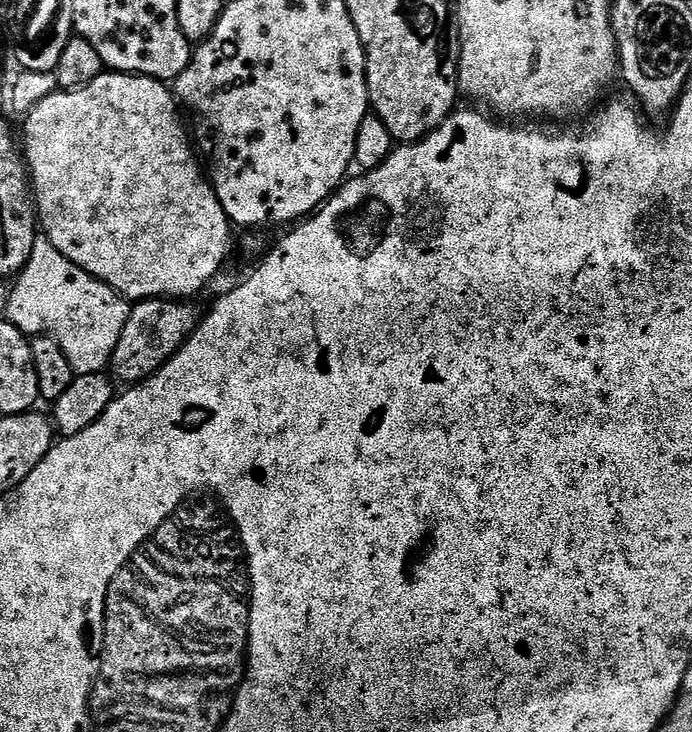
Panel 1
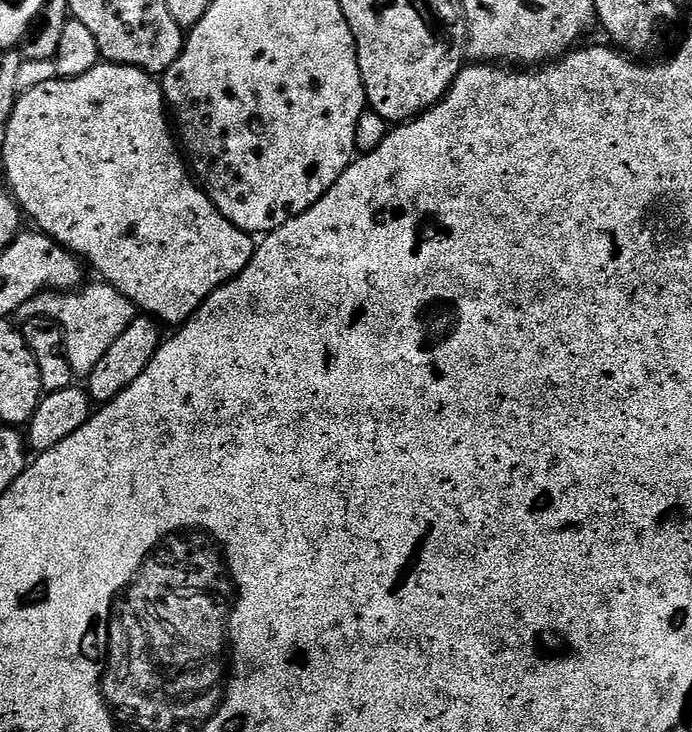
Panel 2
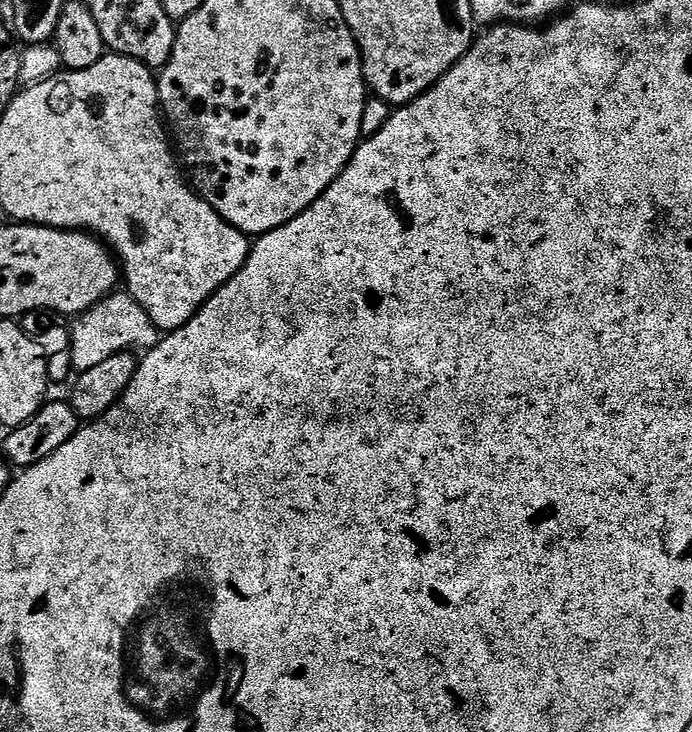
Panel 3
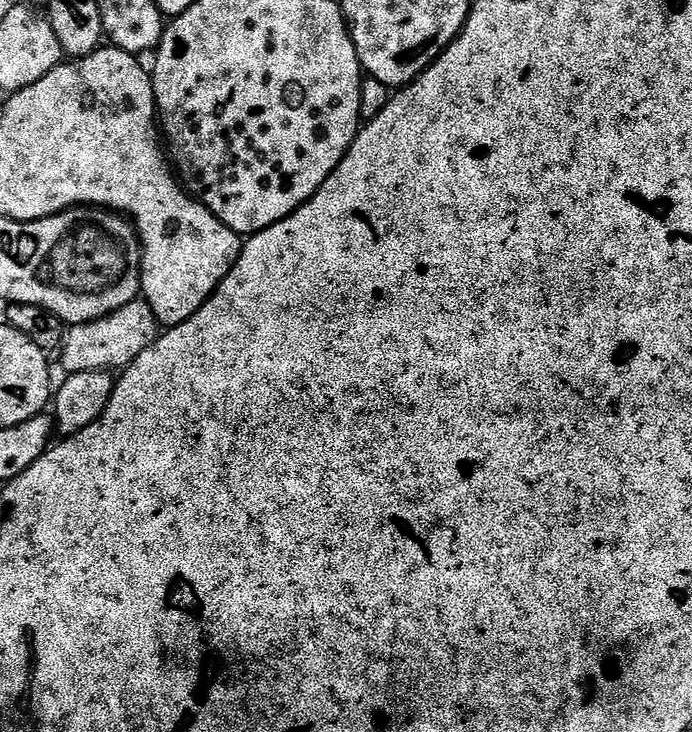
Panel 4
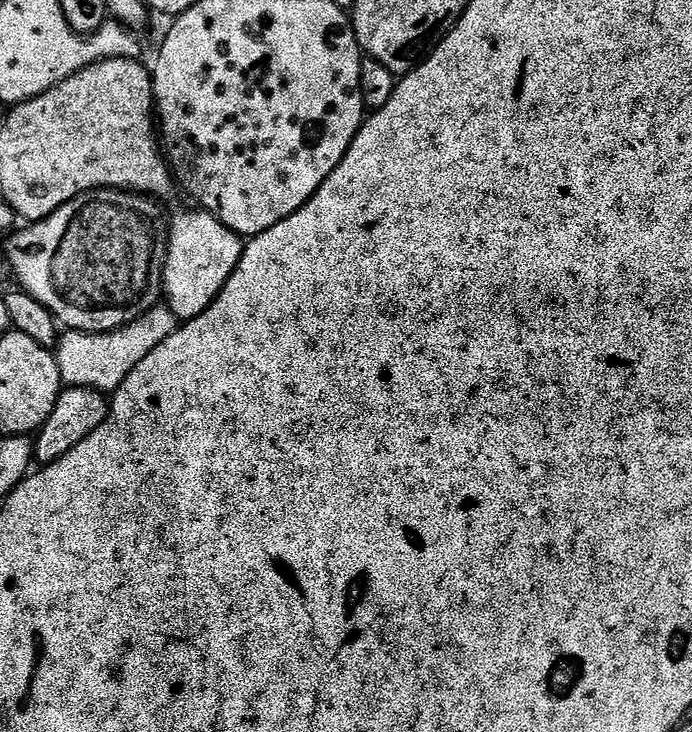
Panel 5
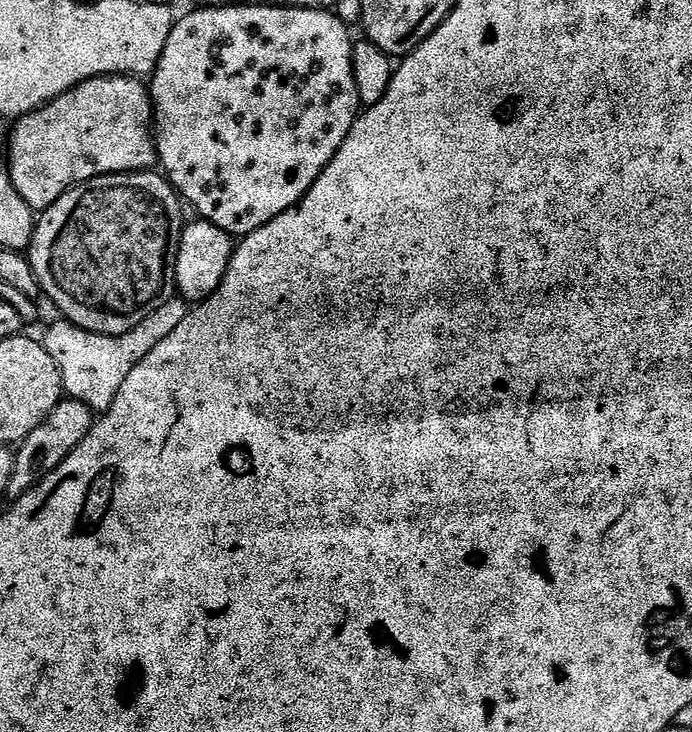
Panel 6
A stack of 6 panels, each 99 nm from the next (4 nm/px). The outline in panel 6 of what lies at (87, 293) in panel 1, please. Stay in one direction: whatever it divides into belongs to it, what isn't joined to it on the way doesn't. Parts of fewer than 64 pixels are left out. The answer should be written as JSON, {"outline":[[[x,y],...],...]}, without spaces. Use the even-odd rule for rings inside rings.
{"outline":[[[183,299],[167,300],[161,308],[154,310],[154,314],[150,314],[150,318],[138,322],[138,326],[134,326],[121,336],[103,336],[97,332],[87,332],[76,324],[60,318],[57,319],[57,324],[52,324],[45,330],[44,336],[42,335],[42,343],[46,354],[50,354],[50,358],[54,358],[54,362],[58,366],[65,393],[71,399],[90,406],[93,413],[102,414],[112,405],[118,390],[122,390],[122,382],[126,382],[126,374],[130,374],[130,370],[134,370],[134,366],[138,366],[138,362],[142,362],[142,358],[146,358],[146,354],[150,354],[150,350],[154,350],[154,346],[158,346],[158,342],[162,342],[162,338],[170,338],[170,334],[174,334],[174,330],[178,330],[182,318],[186,318],[189,311],[189,305]]]}

